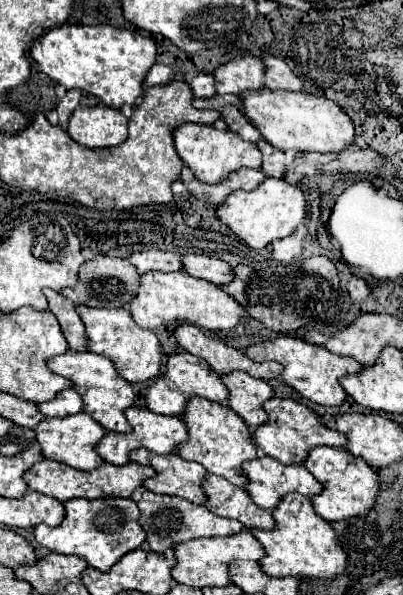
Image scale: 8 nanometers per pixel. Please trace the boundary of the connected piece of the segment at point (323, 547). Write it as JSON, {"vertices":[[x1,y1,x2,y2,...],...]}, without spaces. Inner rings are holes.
{"vertices":[[285,494,281,502,273,508,275,528,273,530,249,530,265,550,259,566,265,574,285,578,285,576,313,576,313,578,335,578,347,566,347,554,343,552,329,522,313,512,309,498,301,494]]}

